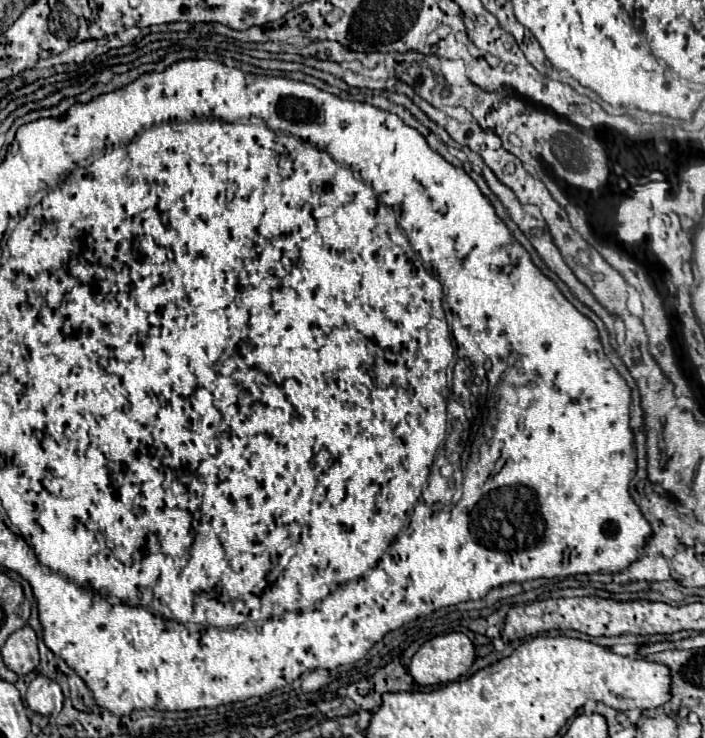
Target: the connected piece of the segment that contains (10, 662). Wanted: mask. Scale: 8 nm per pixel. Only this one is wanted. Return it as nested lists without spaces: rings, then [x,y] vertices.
[[[29,625],[15,631],[7,639],[7,643],[1,647],[1,657],[3,657],[5,665],[17,675],[35,671],[39,667],[39,651],[37,651],[35,631]]]

